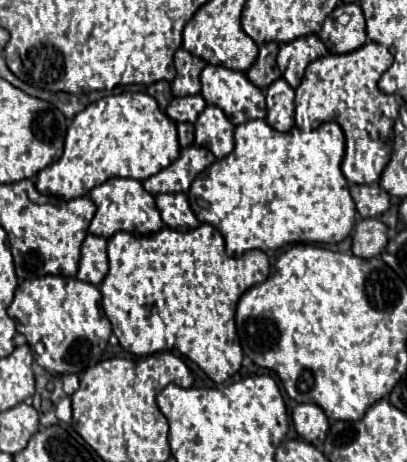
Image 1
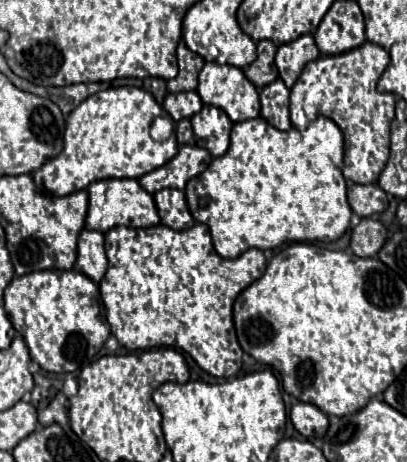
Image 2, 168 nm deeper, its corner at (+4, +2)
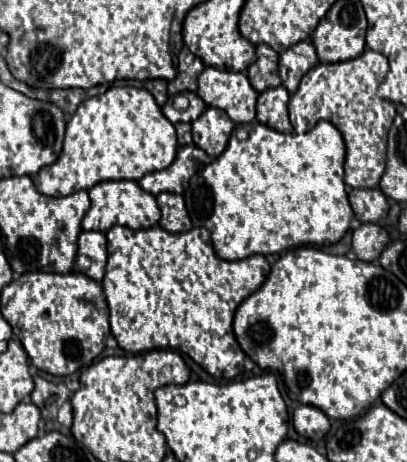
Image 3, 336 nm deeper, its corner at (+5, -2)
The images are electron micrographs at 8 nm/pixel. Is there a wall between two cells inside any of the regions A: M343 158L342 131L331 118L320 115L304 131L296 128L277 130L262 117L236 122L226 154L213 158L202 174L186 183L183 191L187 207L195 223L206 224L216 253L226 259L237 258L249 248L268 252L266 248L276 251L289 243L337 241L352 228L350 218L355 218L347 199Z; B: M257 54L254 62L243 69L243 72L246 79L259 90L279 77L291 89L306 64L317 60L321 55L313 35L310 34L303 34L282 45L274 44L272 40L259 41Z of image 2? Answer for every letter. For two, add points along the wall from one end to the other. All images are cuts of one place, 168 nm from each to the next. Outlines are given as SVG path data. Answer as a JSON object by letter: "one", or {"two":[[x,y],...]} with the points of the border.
{"A":"one","B":{"two":[[277,45],[274,62],[279,76]]}}

